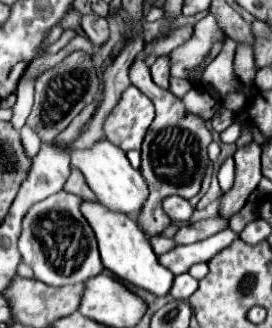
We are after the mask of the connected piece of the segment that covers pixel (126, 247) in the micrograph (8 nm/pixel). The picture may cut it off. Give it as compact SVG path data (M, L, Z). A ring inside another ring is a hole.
M83 202L81 212L91 224L97 242L99 242L99 252L101 252L101 262L107 270L111 270L119 280L129 282L137 288L143 288L155 296L167 296L171 286L173 286L173 274L159 264L151 244L147 242L145 232L139 228L135 220L131 220L127 214L121 212L111 212L109 208L103 208L103 204L97 202Z

